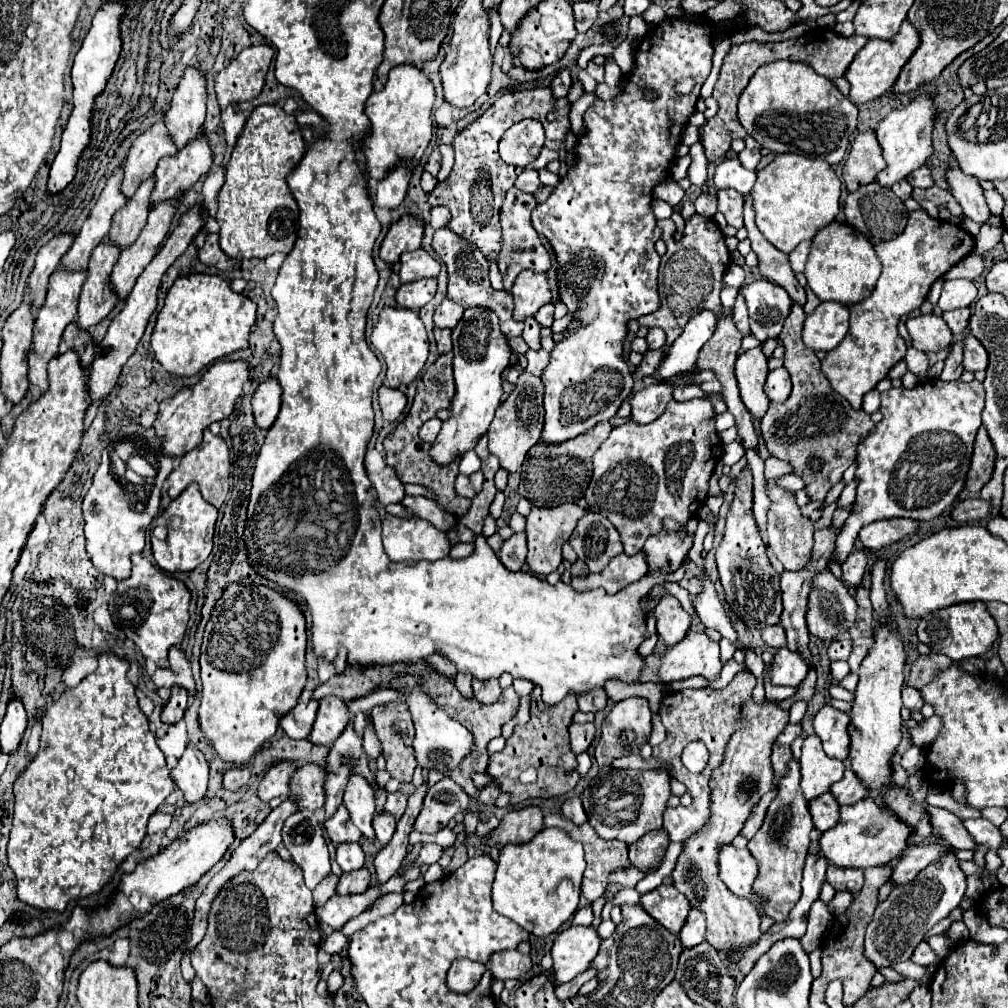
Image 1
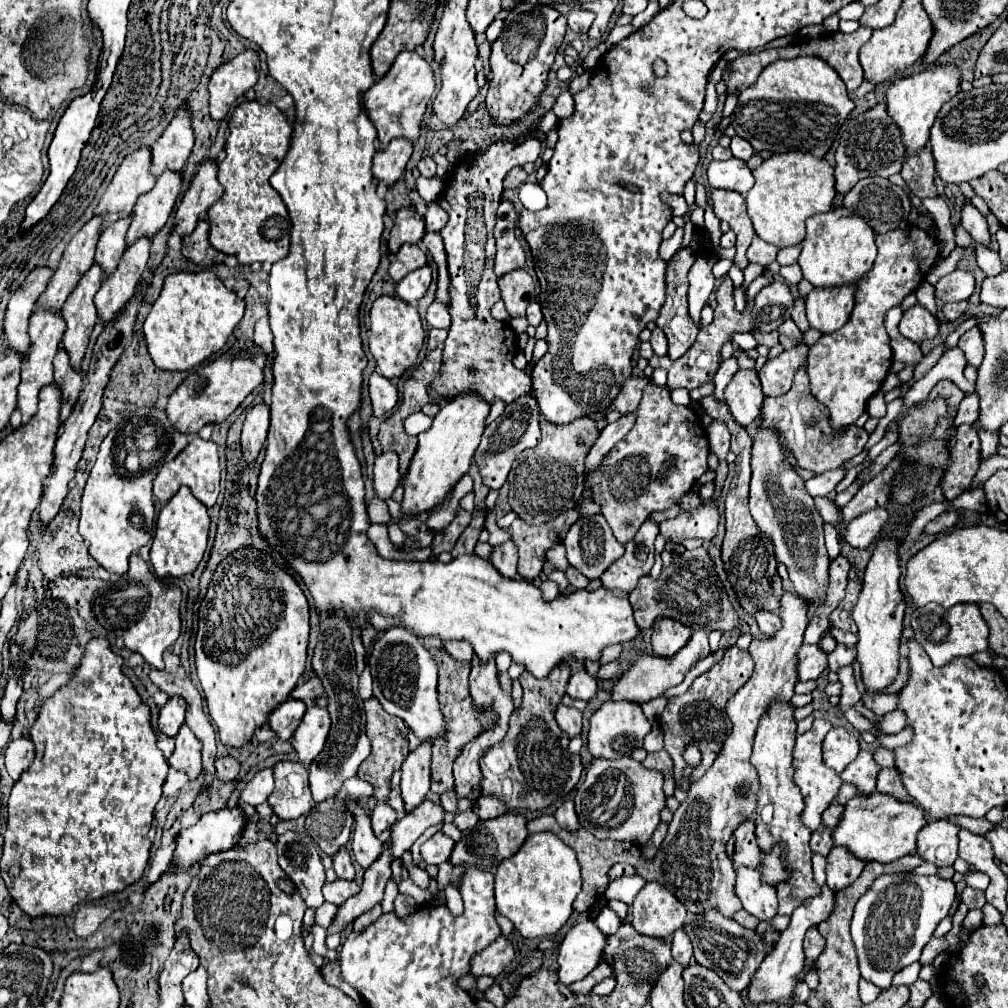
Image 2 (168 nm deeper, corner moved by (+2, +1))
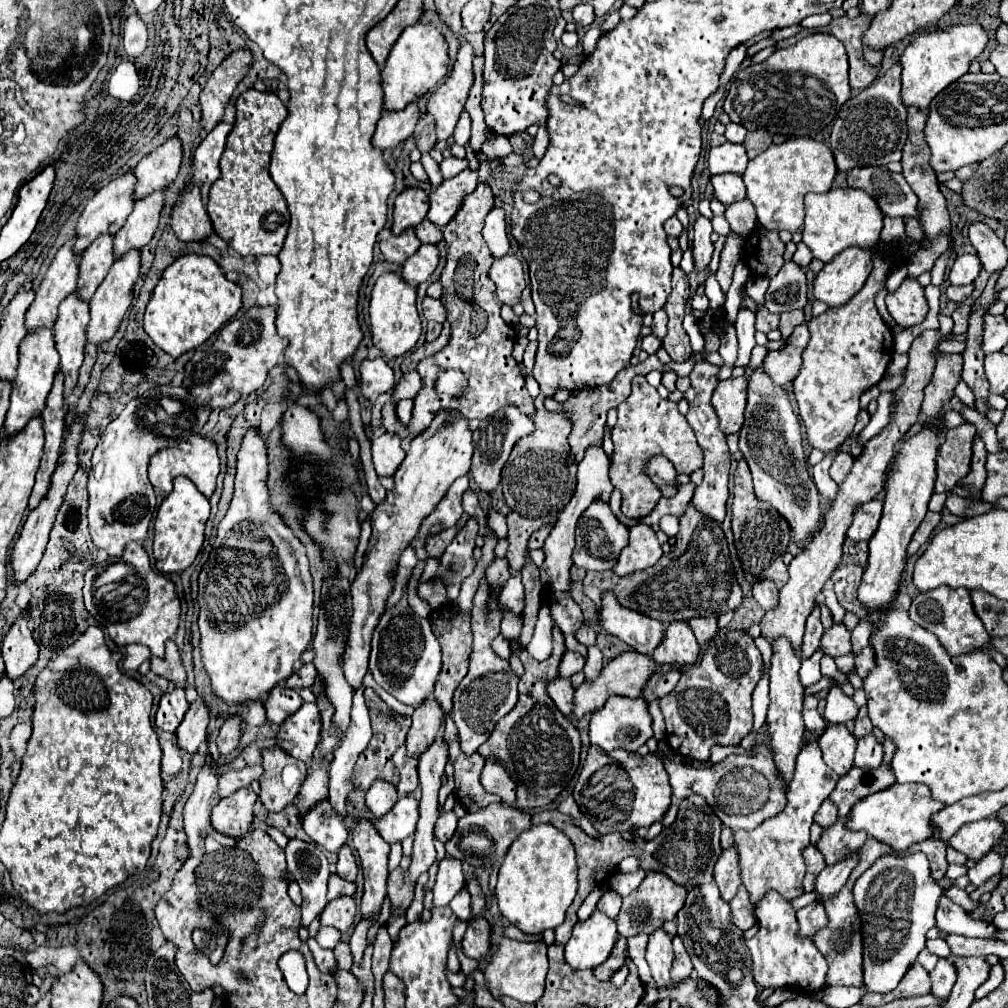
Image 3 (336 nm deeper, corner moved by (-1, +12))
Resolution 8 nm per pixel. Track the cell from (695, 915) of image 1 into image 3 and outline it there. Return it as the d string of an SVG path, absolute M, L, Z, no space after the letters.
M679 936L673 938L673 950L675 950L675 960L673 960L673 968L671 968L671 980L675 986L679 986L679 982L693 976L693 966L691 966L691 960L689 960Z

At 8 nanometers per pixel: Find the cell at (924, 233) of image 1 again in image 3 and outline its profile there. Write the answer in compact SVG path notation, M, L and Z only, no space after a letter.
M875 254L873 258L875 262L875 268L873 272L869 274L865 286L847 302L843 304L841 308L829 308L827 312L823 312L821 316L813 316L809 320L809 334L811 334L811 340L803 352L803 366L799 370L799 376L793 380L793 394L795 394L795 400L797 400L797 406L799 406L799 416L805 424L805 434L807 434L807 442L821 450L823 454L829 454L829 452L837 452L839 446L849 438L853 426L855 426L855 420L857 420L857 414L859 414L859 398L865 390L873 388L883 376L885 376L885 370L891 362L891 356L893 356L893 334L891 334L891 328L887 324L881 324L881 318L879 318L879 312L875 308L875 294L885 286L885 278L893 266L893 262L885 260L885 258L879 258Z

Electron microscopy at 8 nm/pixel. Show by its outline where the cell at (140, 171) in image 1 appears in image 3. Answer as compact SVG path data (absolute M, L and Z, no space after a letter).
M133 172L123 174L119 180L111 180L109 186L101 188L91 202L87 202L85 210L77 222L77 238L73 244L75 254L83 254L83 250L93 244L93 240L101 234L117 234L125 224L135 200L131 200L131 190L135 186Z

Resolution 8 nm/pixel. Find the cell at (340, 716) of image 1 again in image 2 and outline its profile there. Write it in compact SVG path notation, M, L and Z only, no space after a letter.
M310 705L294 735L294 749L304 765L308 765L322 749L330 731L330 713L324 707Z

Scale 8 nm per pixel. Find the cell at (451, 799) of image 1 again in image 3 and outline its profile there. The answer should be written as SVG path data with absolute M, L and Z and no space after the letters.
M403 796L397 800L397 804L385 816L381 816L373 822L377 832L383 836L383 840L387 844L401 842L409 834L415 832L417 818L419 818L417 806L419 806L419 802L413 796Z

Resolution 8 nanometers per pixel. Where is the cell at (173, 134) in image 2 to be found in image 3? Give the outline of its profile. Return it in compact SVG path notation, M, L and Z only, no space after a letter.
M177 136L167 140L163 146L147 154L135 168L135 190L133 198L141 200L153 192L165 190L177 176L181 166L181 142Z

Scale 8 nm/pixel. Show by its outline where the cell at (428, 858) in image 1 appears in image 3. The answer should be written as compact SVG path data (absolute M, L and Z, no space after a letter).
M441 812L435 824L435 838L441 842L447 842L457 830L457 816L455 812Z

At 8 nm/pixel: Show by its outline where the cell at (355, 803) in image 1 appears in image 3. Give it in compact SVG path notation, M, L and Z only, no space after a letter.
M361 820L353 828L351 836L365 874L365 894L359 904L359 916L373 918L379 916L387 896L389 844L375 832L375 826L369 820Z

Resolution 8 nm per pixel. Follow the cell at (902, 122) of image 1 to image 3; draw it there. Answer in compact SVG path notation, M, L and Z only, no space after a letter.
M979 22L953 24L949 28L941 28L935 32L921 32L903 52L903 88L901 98L907 106L919 106L923 110L929 108L931 100L947 88L947 84L955 82L969 70L969 64L985 50L987 32Z

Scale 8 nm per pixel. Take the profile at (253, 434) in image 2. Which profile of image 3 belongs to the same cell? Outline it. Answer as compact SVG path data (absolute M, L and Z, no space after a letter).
M257 430L245 434L237 456L233 500L219 522L213 550L199 574L199 608L203 664L211 676L213 692L229 706L261 698L273 686L287 680L293 674L293 664L311 642L313 586L305 546L271 506L267 488L267 452Z

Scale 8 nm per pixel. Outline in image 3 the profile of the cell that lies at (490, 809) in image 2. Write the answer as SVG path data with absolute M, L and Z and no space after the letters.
M487 762L481 772L481 784L487 792L503 798L505 804L515 802L515 782L499 762Z

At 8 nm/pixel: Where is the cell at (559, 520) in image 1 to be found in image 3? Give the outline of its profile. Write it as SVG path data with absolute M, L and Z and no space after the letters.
M511 512L507 514L507 540L509 540L509 548L507 548L507 562L509 562L509 568L513 572L519 572L525 564L525 556L527 556L527 542L529 542L529 536L541 528L543 524L547 522L553 522L551 516L543 518L543 520L529 520L529 518L523 518L519 516L517 512Z

